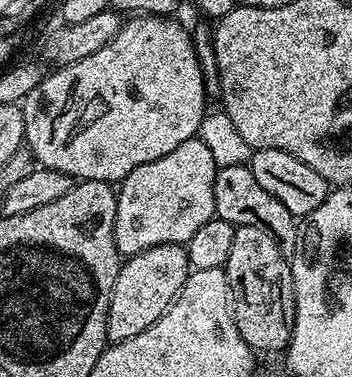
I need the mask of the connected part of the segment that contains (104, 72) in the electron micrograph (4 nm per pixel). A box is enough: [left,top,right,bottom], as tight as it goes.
[22,16,206,184]

